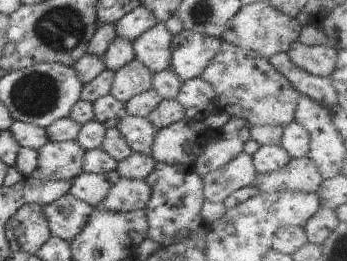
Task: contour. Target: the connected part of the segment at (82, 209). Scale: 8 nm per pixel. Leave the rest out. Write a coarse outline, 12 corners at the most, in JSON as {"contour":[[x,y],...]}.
{"contour":[[67,193],[44,207],[51,234],[73,240],[93,208]]}

